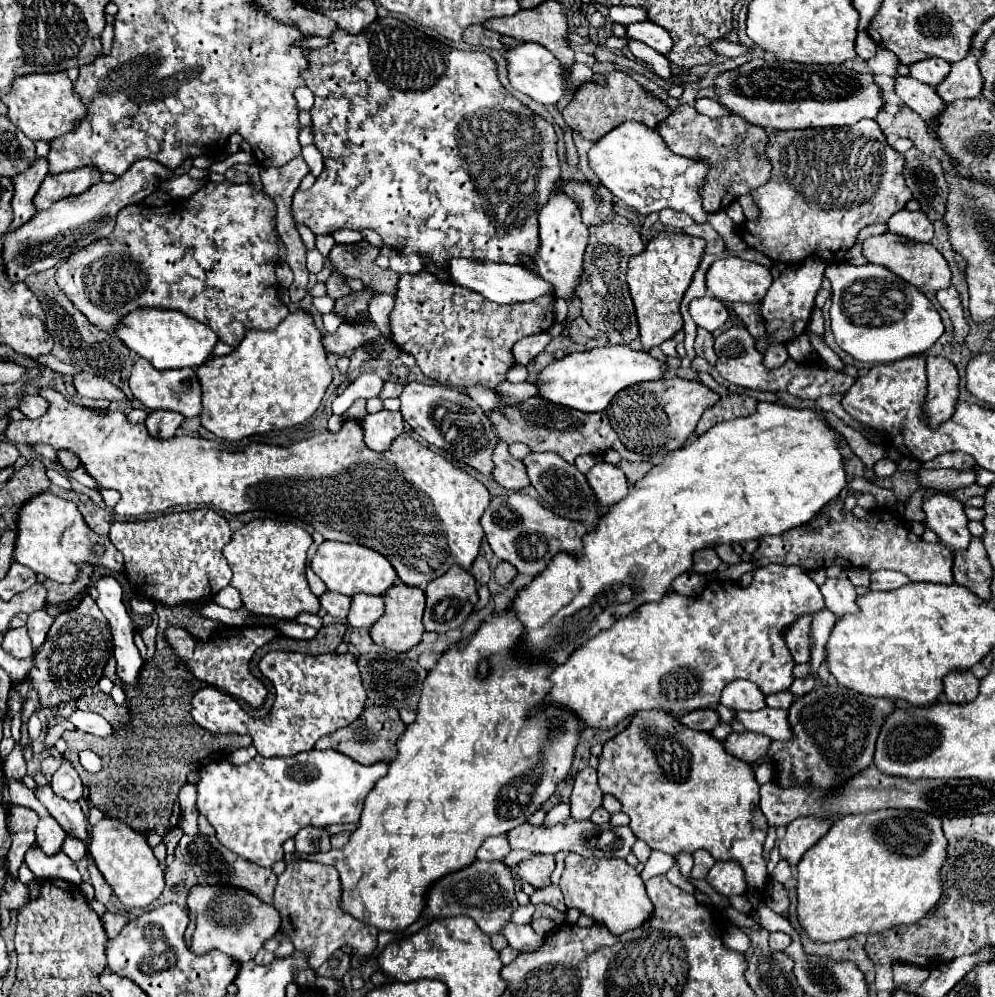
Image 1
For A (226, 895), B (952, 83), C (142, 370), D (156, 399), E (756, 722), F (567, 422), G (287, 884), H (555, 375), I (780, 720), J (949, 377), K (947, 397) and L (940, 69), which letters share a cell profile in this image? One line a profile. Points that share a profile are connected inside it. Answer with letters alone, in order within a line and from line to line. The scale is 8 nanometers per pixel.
A
B
C D
E I
F
G
H
J K
L

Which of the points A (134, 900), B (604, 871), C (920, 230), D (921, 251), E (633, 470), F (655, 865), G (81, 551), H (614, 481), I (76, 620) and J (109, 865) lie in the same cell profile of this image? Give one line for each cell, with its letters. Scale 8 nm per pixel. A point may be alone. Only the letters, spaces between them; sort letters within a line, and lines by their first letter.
A J
B
C
D
E
F
G
H
I

